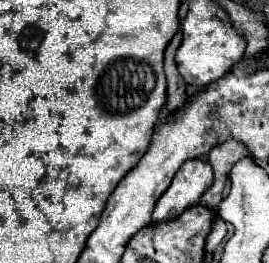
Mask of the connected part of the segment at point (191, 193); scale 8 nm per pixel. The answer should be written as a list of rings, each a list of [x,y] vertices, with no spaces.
[[[187,160],[177,170],[177,174],[175,174],[171,186],[165,190],[165,194],[157,200],[155,210],[153,210],[153,222],[165,222],[167,218],[177,218],[189,206],[199,204],[201,196],[207,192],[207,188],[211,188],[211,184],[213,184],[213,168],[211,168],[211,164],[205,162],[205,160]]]

